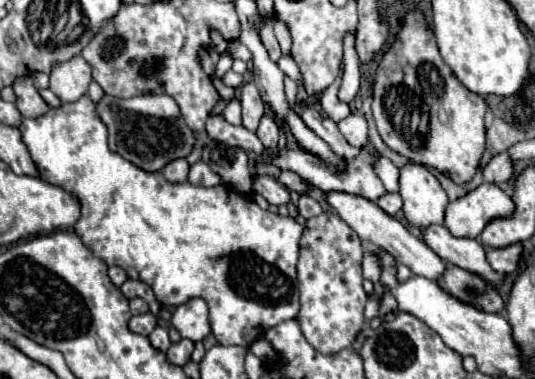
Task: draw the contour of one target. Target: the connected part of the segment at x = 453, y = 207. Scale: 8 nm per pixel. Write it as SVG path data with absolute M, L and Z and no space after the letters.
M483 182L445 208L445 228L457 238L477 238L497 216L513 212L511 198L495 184Z

